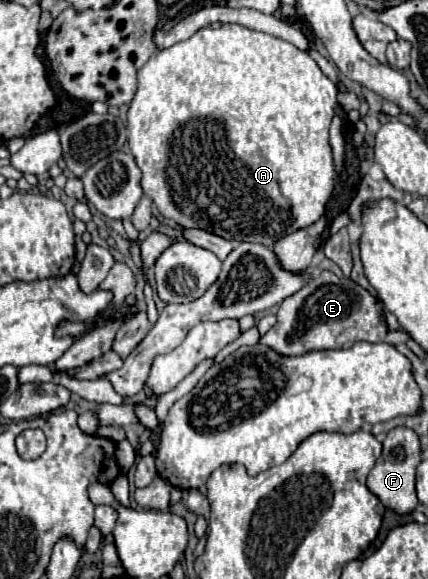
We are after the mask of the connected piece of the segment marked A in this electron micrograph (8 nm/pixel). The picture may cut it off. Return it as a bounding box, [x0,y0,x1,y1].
[128,24,338,246]

